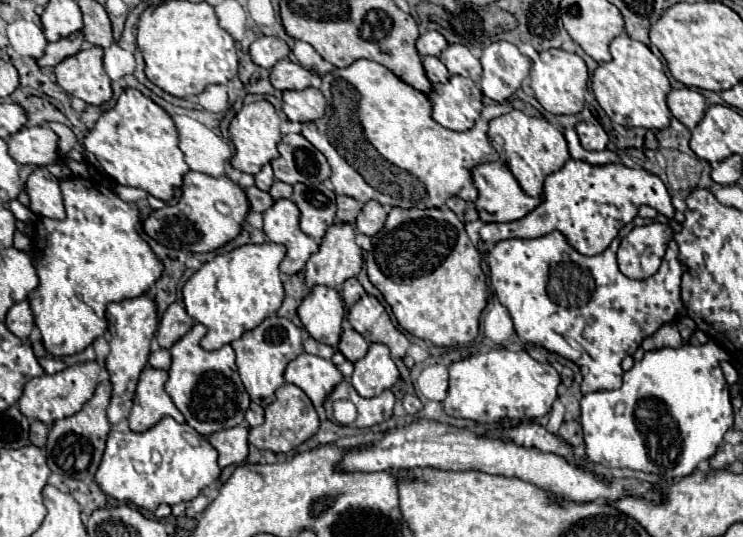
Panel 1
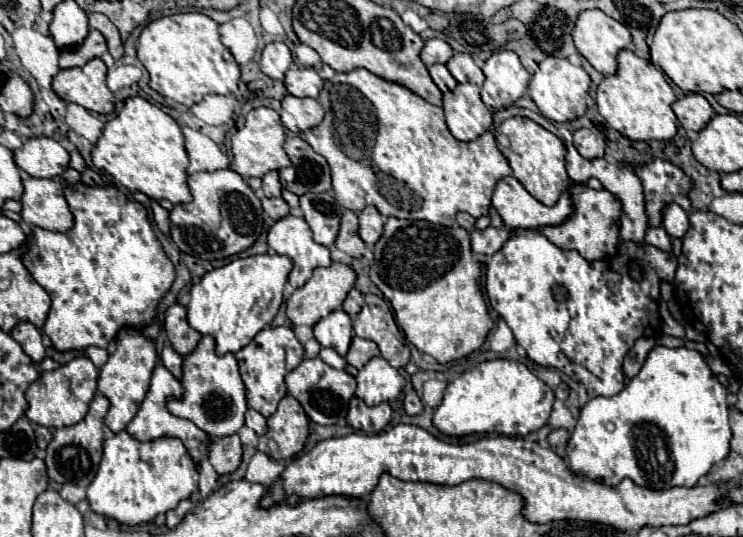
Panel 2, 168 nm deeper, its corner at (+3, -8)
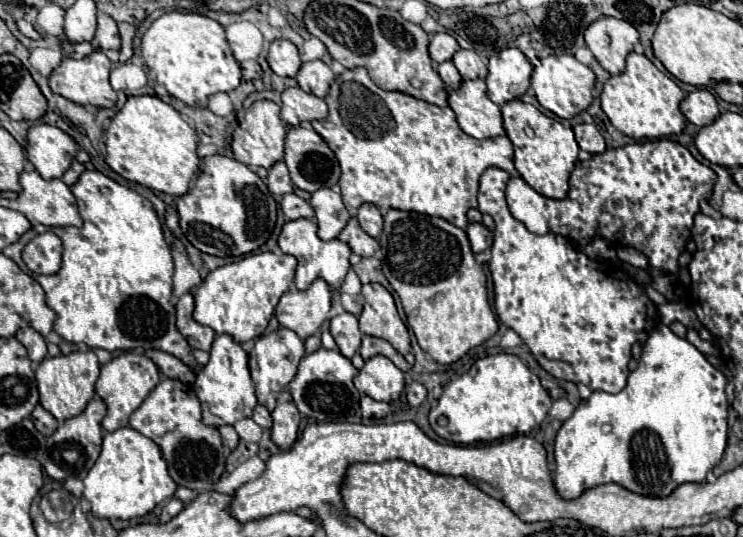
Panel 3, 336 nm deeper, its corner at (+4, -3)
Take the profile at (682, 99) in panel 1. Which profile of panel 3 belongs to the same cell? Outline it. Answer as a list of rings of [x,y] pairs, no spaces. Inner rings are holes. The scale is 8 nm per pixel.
[[[694,90],[692,94],[688,94],[682,100],[680,108],[682,108],[682,114],[686,116],[686,120],[700,128],[714,122],[720,114],[718,102],[708,90]]]

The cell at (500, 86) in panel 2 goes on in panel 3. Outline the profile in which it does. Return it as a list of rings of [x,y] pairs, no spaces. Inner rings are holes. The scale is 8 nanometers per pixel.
[[[504,48],[490,56],[486,78],[490,100],[502,106],[514,98],[520,98],[530,86],[530,74],[532,64],[518,48]]]

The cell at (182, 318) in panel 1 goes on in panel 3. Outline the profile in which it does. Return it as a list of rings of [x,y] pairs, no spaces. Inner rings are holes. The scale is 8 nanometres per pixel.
[[[192,294],[180,296],[180,300],[176,304],[176,310],[178,310],[178,322],[176,324],[178,324],[180,334],[186,338],[186,342],[192,348],[198,348],[198,350],[210,350],[216,332],[212,328],[208,328],[208,326],[198,324],[192,318],[192,310],[194,310],[194,298],[192,298]]]

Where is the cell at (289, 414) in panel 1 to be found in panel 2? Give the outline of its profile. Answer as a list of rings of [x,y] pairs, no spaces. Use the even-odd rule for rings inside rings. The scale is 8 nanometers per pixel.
[[[285,395],[279,401],[275,415],[267,419],[267,427],[267,433],[259,437],[257,451],[275,461],[289,461],[295,457],[309,437],[309,417],[291,395]]]

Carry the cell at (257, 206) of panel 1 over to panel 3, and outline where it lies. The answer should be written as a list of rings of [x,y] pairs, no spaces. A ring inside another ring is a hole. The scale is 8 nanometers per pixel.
[[[294,192],[292,194],[286,194],[282,198],[280,206],[282,206],[282,210],[284,210],[284,214],[286,214],[288,220],[298,220],[298,218],[310,218],[312,220],[314,218],[312,206],[306,200],[298,198]]]

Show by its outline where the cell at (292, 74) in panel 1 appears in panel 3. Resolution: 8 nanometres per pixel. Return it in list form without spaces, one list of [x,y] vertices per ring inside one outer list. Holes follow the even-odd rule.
[[[312,60],[312,62],[302,64],[296,80],[304,92],[310,92],[318,98],[324,98],[328,94],[330,84],[336,80],[336,74],[322,60]]]

